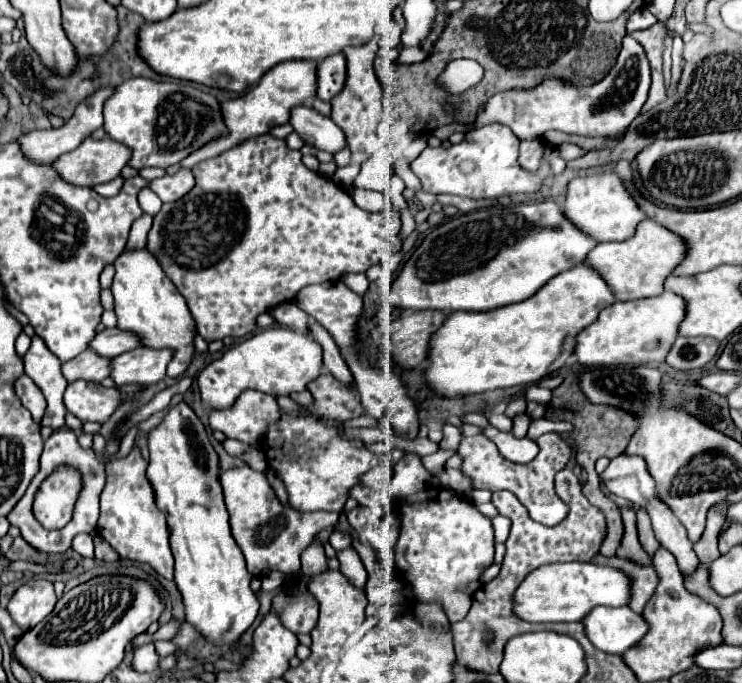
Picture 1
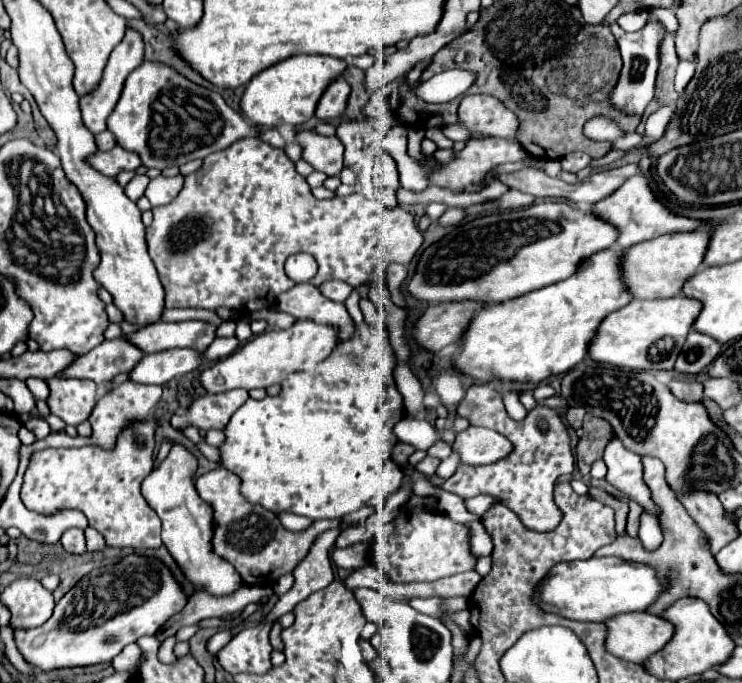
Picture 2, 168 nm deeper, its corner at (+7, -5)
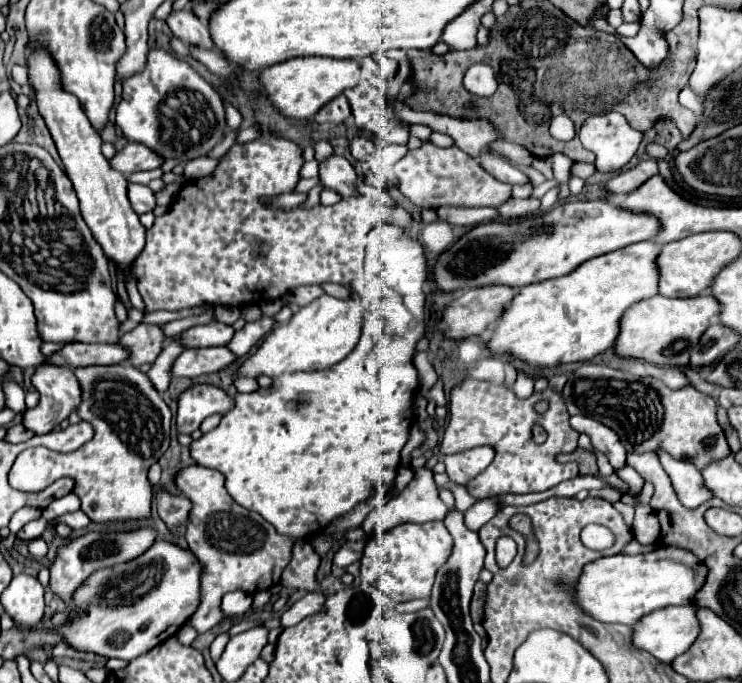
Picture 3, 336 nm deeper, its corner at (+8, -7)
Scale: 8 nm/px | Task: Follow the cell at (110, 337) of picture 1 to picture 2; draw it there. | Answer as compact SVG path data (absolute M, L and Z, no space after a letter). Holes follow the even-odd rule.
M198 320L172 324L156 322L126 338L134 340L134 344L138 344L144 352L162 352L166 346L184 346L204 352L216 338L216 326Z

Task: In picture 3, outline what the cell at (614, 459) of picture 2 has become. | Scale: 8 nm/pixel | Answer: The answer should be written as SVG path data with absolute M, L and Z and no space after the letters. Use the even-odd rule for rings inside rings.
M571 416L571 426L577 432L585 432L591 438L593 448L597 452L605 454L615 470L619 470L627 464L627 452L625 452L623 444L619 442L619 436L611 428L607 428L605 424L597 422L593 418L587 418L587 416Z

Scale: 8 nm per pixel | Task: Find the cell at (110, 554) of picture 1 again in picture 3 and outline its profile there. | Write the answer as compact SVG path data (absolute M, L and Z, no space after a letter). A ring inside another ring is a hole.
M81 510L71 512L71 514L65 514L65 516L59 516L59 518L55 518L55 522L57 522L57 520L69 524L73 530L85 530L85 528L91 524L91 520L89 520Z

